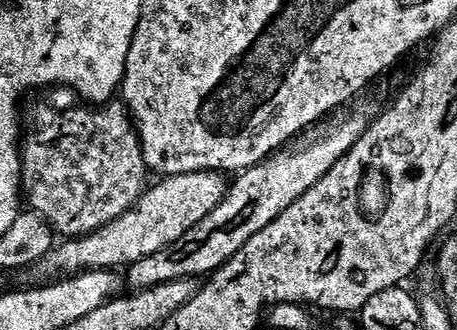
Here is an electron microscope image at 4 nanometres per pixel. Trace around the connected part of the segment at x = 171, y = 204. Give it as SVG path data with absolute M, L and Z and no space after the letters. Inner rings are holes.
M195 171L185 175L170 175L159 180L160 184L149 186L125 215L107 223L90 235L69 238L61 245L53 246L40 260L38 270L44 275L68 277L81 269L127 268L162 249L166 249L178 237L190 233L198 221L202 221L223 201L229 184L218 171Z

